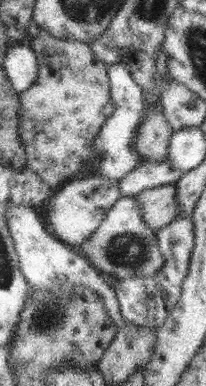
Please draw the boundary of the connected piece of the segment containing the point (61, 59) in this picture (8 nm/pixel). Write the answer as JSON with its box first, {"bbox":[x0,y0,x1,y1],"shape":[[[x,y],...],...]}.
{"bbox":[19,31,114,189],"shape":[[[42,31],[38,37],[27,39],[26,44],[36,53],[38,59],[38,76],[28,90],[19,93],[20,139],[26,153],[26,164],[44,182],[57,189],[62,184],[76,177],[95,174],[97,153],[91,148],[94,139],[98,138],[100,128],[114,110],[110,98],[108,67],[94,55],[90,44],[78,40],[60,40],[48,32]]]}

